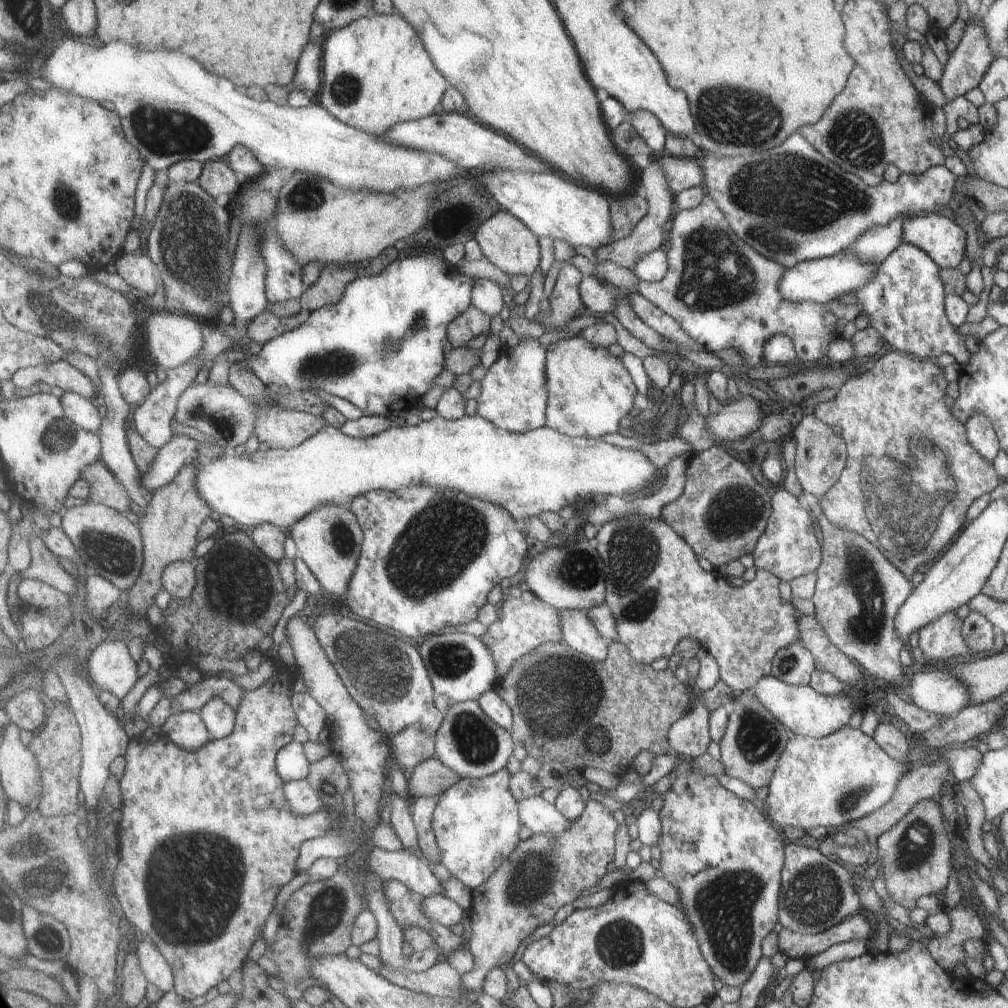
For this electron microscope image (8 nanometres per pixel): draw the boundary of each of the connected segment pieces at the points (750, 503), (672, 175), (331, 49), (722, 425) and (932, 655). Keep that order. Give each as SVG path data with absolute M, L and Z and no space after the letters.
M717 444L701 454L693 452L687 466L685 492L663 508L663 518L695 548L699 558L711 560L719 568L755 550L759 538L765 534L771 516L769 508L771 504L763 486L755 482L739 460L725 454L725 448Z
M659 154L657 160L659 160L661 168L665 170L669 186L675 194L681 194L691 188L705 188L707 186L701 160L679 158L679 156L671 156L671 154Z
M399 12L395 14L371 14L355 20L351 26L329 34L323 42L323 92L321 106L327 108L341 122L365 130L369 134L387 134L391 126L399 122L411 122L437 114L437 106L449 88L447 76L435 66L435 58L427 52L427 46L417 30Z
M737 396L721 406L715 416L709 418L709 428L723 442L727 440L743 440L755 430L761 428L761 420L765 414L761 412L761 402L751 396Z
M955 612L941 614L933 622L925 624L923 630L917 630L917 646L921 654L931 660L947 660L947 658L965 658L971 654L971 648L967 648L967 642L963 638L963 622L957 618Z

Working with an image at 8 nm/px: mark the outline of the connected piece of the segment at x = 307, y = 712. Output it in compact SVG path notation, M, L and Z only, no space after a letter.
M293 694L293 706L295 706L295 714L301 722L301 726L309 732L311 742L319 742L321 740L321 732L327 730L327 720L329 714L327 710L319 704L319 700L311 694Z

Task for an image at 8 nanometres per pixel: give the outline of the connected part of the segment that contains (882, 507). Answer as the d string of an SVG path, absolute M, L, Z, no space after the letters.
M889 350L885 356L881 356L873 368L869 368L867 372L863 374L857 374L853 378L847 378L835 398L827 400L827 402L821 402L815 406L813 410L813 418L823 422L825 426L829 428L835 428L837 436L845 442L847 446L847 466L843 468L843 474L839 476L837 484L833 488L829 488L823 496L819 496L819 506L821 506L821 512L825 516L825 520L829 520L831 524L835 524L839 530L849 530L849 532L855 532L859 536L863 536L869 544L873 544L885 558L887 562L897 568L909 582L913 578L913 574L917 574L917 566L921 566L923 562L931 562L935 556L941 554L941 550L949 544L949 540L953 540L959 530L963 528L965 524L965 510L971 510L971 506L983 496L983 494L989 494L997 488L997 484L1001 482L993 470L993 464L989 464L987 460L983 460L983 456L979 456L979 452L975 452L975 448L967 442L967 428L955 420L955 416L951 414L951 408L945 404L945 378L943 378L943 372L939 366L931 364L933 360L927 360L927 358L913 358L913 356L907 356L907 354L901 354L901 352L895 352L895 350Z

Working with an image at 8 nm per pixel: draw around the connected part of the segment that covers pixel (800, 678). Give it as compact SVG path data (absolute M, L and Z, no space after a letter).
M801 642L783 646L773 658L771 676L789 686L809 686L811 674L815 674L815 658Z

